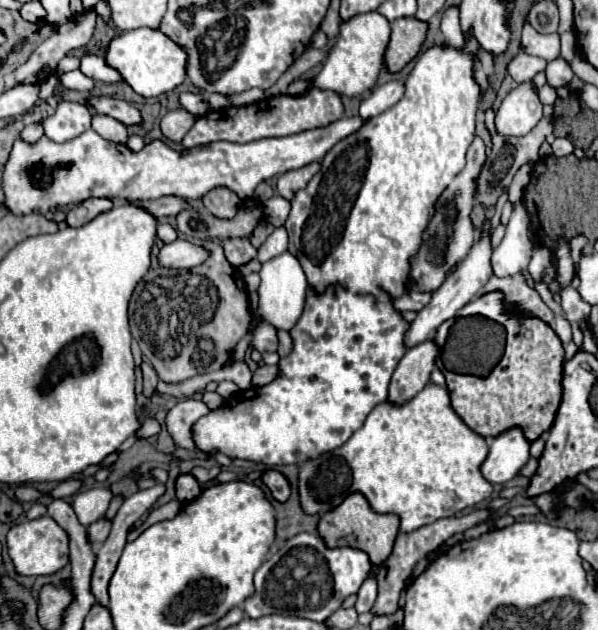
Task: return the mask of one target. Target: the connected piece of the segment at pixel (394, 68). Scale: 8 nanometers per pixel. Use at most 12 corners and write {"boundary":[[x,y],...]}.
{"boundary":[[396,19],[384,53],[388,73],[398,73],[418,55],[426,23]]}

